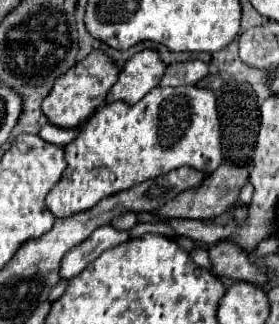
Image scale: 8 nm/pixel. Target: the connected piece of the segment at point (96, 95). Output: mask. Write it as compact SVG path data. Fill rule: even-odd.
M92 51L86 59L82 59L72 69L68 69L60 79L56 79L52 91L46 95L46 99L42 103L42 113L46 115L46 119L52 125L78 127L88 117L92 117L92 113L100 105L104 105L104 99L106 99L110 87L116 83L116 79L118 79L118 69L116 69L114 61L108 55L104 55L102 51Z

